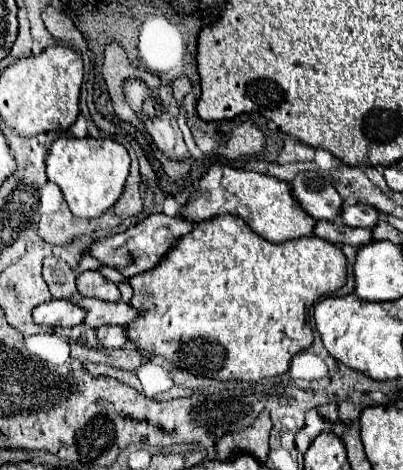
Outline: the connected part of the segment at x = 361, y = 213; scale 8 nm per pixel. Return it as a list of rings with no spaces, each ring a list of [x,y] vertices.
[[[365,203],[347,205],[341,213],[341,219],[349,227],[375,227],[379,221],[379,211]]]

